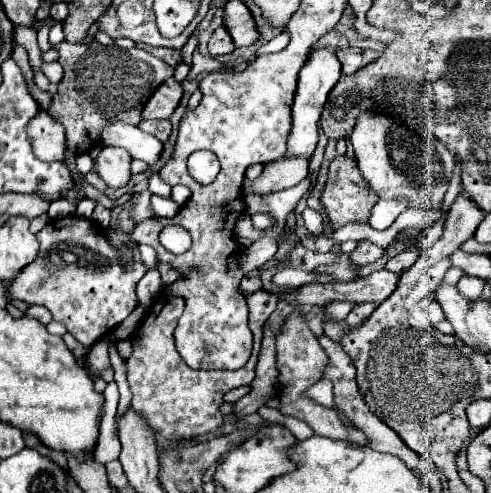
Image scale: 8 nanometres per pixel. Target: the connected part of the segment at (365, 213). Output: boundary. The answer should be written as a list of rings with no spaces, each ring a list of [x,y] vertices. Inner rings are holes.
[[[348,153],[336,155],[334,161],[330,163],[328,179],[326,179],[326,185],[324,185],[324,191],[320,197],[320,203],[326,209],[330,227],[340,229],[346,223],[368,223],[370,211],[376,205],[376,201],[378,201],[378,193],[374,189],[370,189],[370,185],[366,183],[362,173],[358,171],[354,157],[348,157]]]

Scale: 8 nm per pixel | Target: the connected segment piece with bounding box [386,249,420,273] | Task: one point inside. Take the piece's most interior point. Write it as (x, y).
(401, 262)

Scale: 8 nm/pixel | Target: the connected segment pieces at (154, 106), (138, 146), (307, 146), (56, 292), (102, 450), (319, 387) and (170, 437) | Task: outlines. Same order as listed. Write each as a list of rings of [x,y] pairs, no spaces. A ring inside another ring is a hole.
[[[172,77],[162,83],[146,101],[142,109],[144,119],[168,119],[182,97],[182,85]]]
[[[112,121],[104,125],[100,133],[100,143],[124,147],[134,159],[142,159],[148,165],[152,165],[162,151],[162,143],[154,135],[148,135],[136,125],[128,125],[124,121]]]
[[[318,47],[318,49],[310,51],[304,67],[298,73],[298,89],[296,89],[294,103],[292,103],[292,131],[290,131],[286,155],[310,157],[314,153],[316,143],[318,143],[318,119],[320,119],[322,107],[326,103],[326,97],[328,97],[330,89],[338,83],[340,75],[342,75],[340,61],[330,47]]]
[[[76,215],[56,219],[38,233],[38,241],[40,251],[36,259],[8,283],[8,295],[12,299],[46,307],[52,319],[64,323],[84,347],[108,335],[134,311],[138,305],[134,289],[146,267],[140,261],[124,265],[116,249],[108,245],[102,229],[96,229],[92,221]]]
[[[100,411],[100,435],[94,447],[94,461],[96,463],[108,463],[118,459],[120,455],[120,441],[114,435],[114,427],[110,427],[108,411]]]
[[[320,379],[316,385],[312,385],[306,395],[310,399],[314,399],[316,403],[320,405],[326,405],[326,407],[334,407],[334,397],[332,397],[332,381],[330,379]]]
[[[260,289],[252,295],[248,295],[246,301],[248,301],[248,309],[250,309],[248,327],[250,327],[250,331],[254,331],[254,349],[252,349],[252,355],[250,355],[248,363],[244,367],[236,369],[236,371],[194,371],[180,359],[180,353],[176,351],[174,337],[172,337],[174,327],[176,327],[182,311],[184,311],[184,299],[180,299],[180,297],[162,293],[156,299],[156,303],[148,309],[140,327],[134,331],[134,335],[132,335],[132,355],[126,359],[128,383],[130,383],[130,391],[134,395],[130,409],[134,409],[146,421],[146,425],[152,429],[152,433],[156,437],[158,453],[178,451],[186,441],[192,441],[198,435],[218,433],[220,427],[224,425],[224,415],[220,413],[220,405],[224,403],[224,393],[228,393],[234,387],[248,385],[254,379],[254,367],[256,367],[256,361],[258,361],[258,351],[260,351],[260,341],[262,341],[262,325],[266,323],[270,313],[276,309],[278,295]]]

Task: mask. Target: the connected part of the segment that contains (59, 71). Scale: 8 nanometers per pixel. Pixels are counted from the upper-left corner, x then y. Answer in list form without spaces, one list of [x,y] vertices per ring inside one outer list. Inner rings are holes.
[[[44,63],[44,75],[50,79],[50,83],[60,83],[62,75],[64,75],[64,69],[60,63]]]

